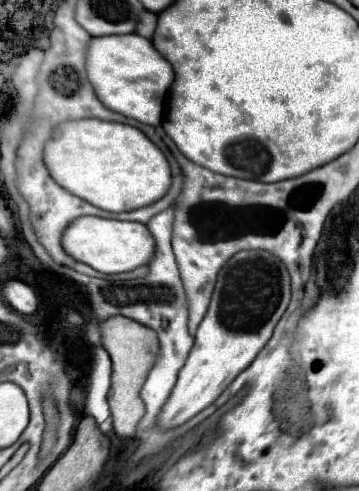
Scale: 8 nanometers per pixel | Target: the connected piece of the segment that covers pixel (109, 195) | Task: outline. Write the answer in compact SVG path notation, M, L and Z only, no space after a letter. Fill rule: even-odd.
M94 118L58 126L46 142L46 166L60 186L106 212L130 212L150 206L164 198L172 186L166 156L142 130Z

